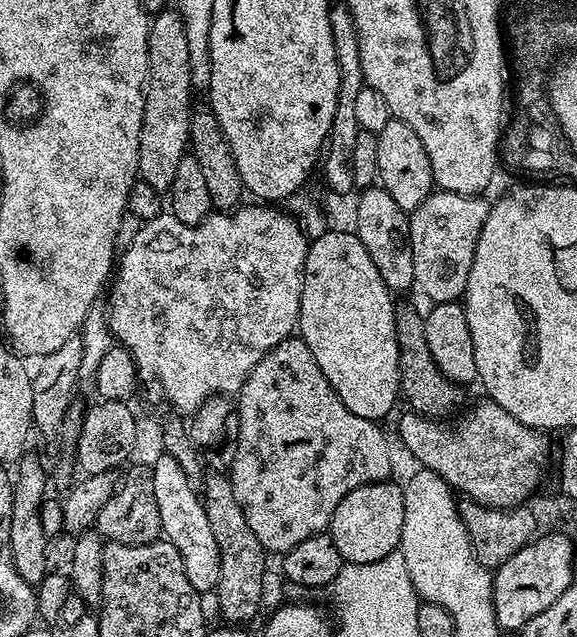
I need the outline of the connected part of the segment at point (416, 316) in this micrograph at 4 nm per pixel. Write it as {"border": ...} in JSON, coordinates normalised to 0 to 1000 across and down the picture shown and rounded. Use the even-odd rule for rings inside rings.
{"border":[[[690,480],[685,487],[685,535],[692,542],[693,625],[709,631],[707,644],[759,661],[790,653],[801,644],[799,631],[804,630],[806,620],[799,614],[804,612],[775,592],[768,592],[761,573],[754,573],[754,560],[747,560],[747,548],[740,548],[737,495],[716,482]]]}

